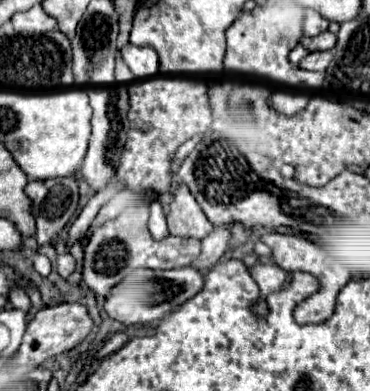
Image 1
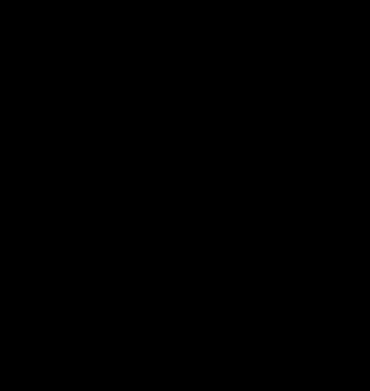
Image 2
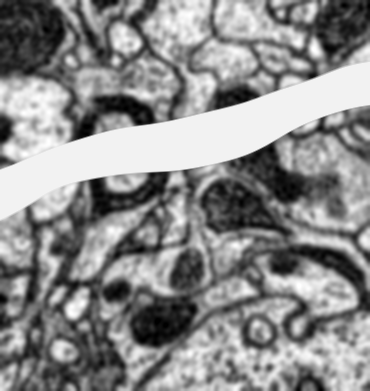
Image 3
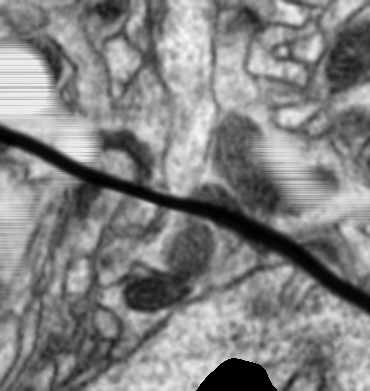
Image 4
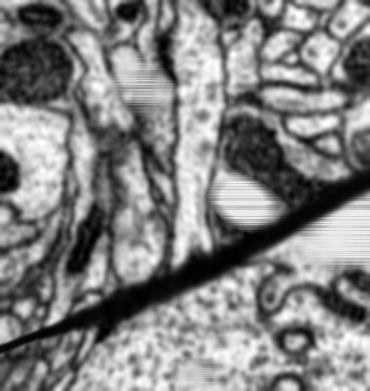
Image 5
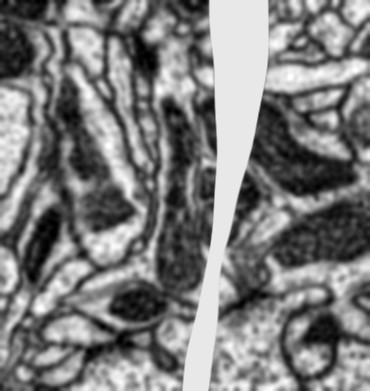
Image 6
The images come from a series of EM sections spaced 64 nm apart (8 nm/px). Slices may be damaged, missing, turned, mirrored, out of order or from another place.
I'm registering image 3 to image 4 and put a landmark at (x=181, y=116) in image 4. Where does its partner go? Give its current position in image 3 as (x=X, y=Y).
(x=181, y=84)

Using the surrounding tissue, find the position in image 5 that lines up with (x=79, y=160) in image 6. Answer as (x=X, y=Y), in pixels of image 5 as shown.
(x=104, y=178)

